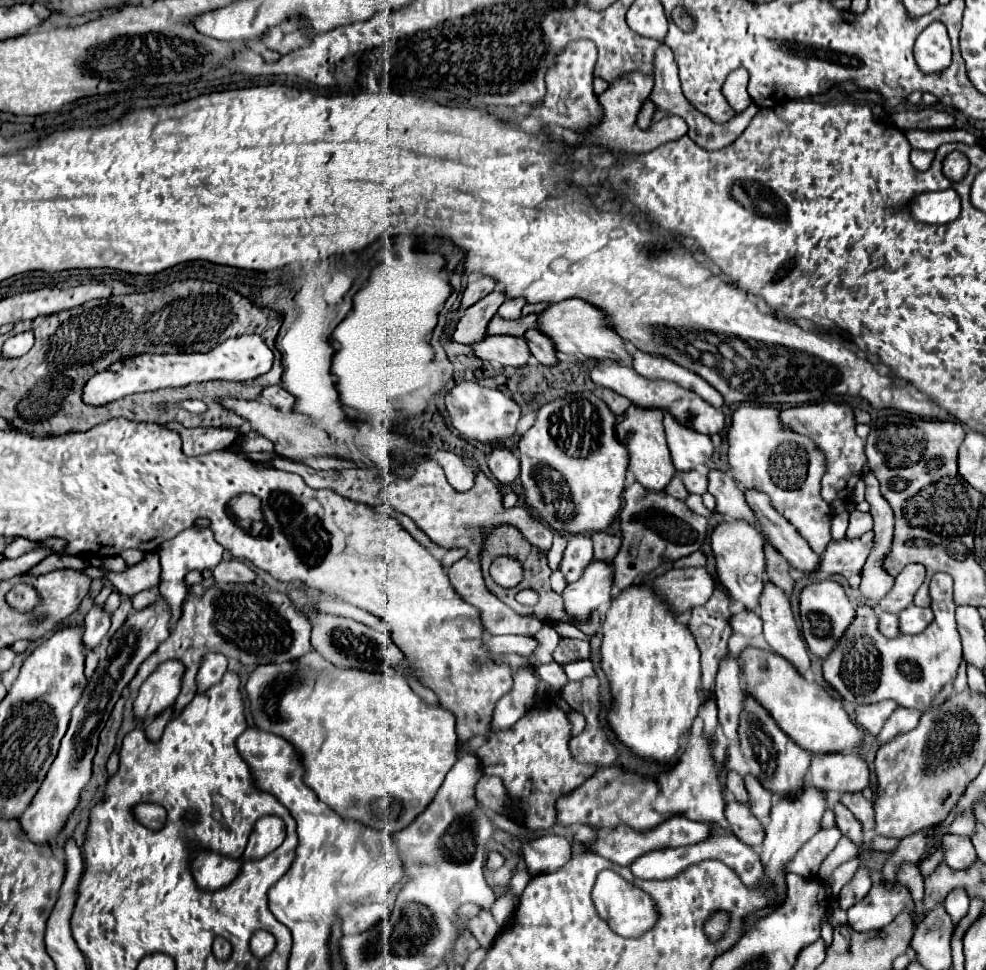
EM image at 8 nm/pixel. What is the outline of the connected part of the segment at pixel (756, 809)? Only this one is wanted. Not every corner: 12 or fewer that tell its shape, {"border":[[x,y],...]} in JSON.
{"border":[[745,775],[751,813],[765,823],[773,795],[753,775]]}

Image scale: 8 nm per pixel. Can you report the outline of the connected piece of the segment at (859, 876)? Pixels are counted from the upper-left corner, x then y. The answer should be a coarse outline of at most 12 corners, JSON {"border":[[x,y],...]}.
{"border":[[857,869],[839,893],[847,911],[871,889],[871,873]]}

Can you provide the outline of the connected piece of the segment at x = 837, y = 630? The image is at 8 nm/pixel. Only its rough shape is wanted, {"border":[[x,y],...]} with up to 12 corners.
{"border":[[835,581],[807,585],[799,613],[809,651],[825,659],[857,617]]}

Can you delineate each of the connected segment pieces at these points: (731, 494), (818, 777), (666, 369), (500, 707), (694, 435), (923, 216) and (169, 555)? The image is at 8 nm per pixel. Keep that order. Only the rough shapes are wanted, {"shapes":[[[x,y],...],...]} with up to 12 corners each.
{"shapes":[[[711,469],[709,493],[725,519],[745,519],[761,531],[743,489]],[[851,751],[813,755],[809,779],[833,793],[869,785],[867,763]],[[637,351],[633,357],[637,375],[649,381],[673,381],[701,395],[717,409],[721,393],[689,369],[669,359]],[[519,669],[494,708],[492,730],[509,729],[533,703],[535,671]],[[667,411],[671,459],[679,473],[701,469],[713,443]],[[921,193],[909,201],[919,223],[943,225],[961,211],[955,193]],[[191,525],[161,543],[159,590],[169,629],[187,597],[183,577],[213,569],[223,547],[209,527]]]}

